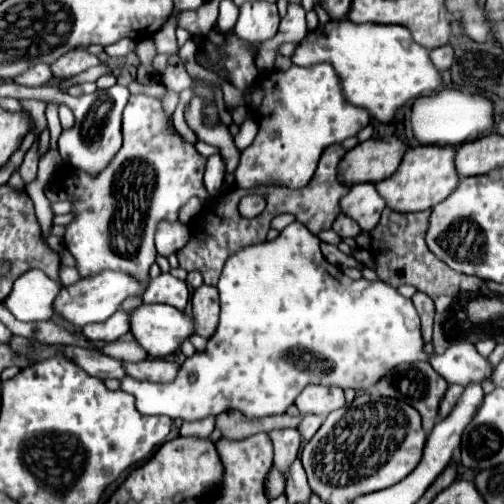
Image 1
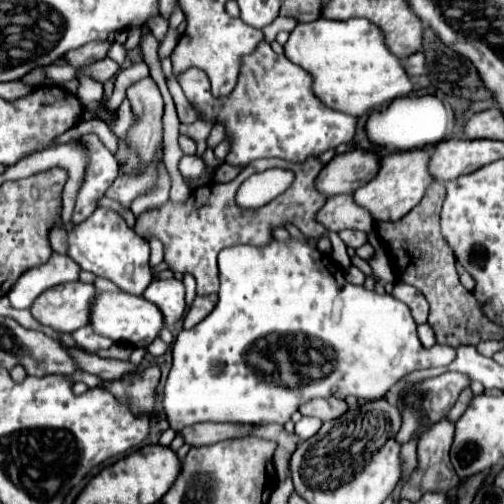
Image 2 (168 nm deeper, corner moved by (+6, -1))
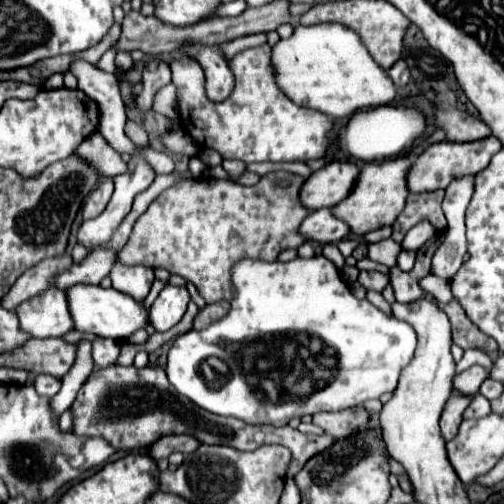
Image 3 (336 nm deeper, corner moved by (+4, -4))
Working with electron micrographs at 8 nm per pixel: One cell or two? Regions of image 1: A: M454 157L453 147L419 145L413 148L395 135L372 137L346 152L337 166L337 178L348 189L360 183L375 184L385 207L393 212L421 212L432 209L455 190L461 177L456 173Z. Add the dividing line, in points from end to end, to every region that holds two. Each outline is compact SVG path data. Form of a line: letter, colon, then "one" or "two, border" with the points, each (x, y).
A: two, border (409, 146), (403, 153), (399, 166), (390, 175), (375, 184)

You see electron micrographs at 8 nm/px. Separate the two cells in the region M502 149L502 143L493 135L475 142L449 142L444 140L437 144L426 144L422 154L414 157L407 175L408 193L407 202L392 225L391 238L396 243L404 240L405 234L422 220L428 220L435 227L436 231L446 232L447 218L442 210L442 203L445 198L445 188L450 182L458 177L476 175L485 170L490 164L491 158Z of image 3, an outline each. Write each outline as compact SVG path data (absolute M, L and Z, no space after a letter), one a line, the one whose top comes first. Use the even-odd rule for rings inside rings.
M493 135L475 142L449 142L444 140L437 144L426 144L422 154L414 157L407 175L408 193L433 192L445 189L458 177L476 175L485 170L491 158L502 149L502 143Z
M445 189L434 190L433 192L409 193L407 202L392 225L391 238L396 243L404 240L405 234L422 220L428 220L435 227L436 231L446 232L447 218L442 210L442 203L445 198Z

